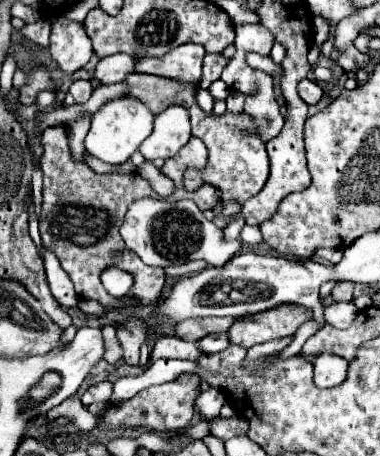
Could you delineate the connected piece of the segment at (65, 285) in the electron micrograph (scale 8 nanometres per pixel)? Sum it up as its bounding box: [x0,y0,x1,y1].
[41,247,79,307]

